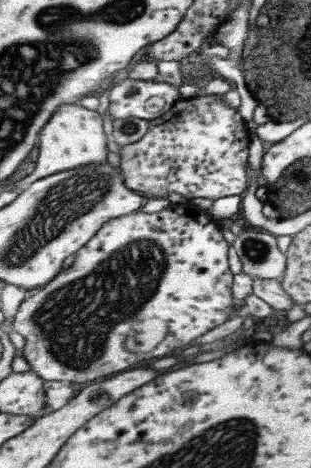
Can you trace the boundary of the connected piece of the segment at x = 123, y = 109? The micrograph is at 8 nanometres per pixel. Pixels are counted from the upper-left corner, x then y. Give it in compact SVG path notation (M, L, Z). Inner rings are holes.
M162 80L120 81L110 88L109 111L112 118L143 118L156 120L166 114L180 95L176 92L179 86Z

